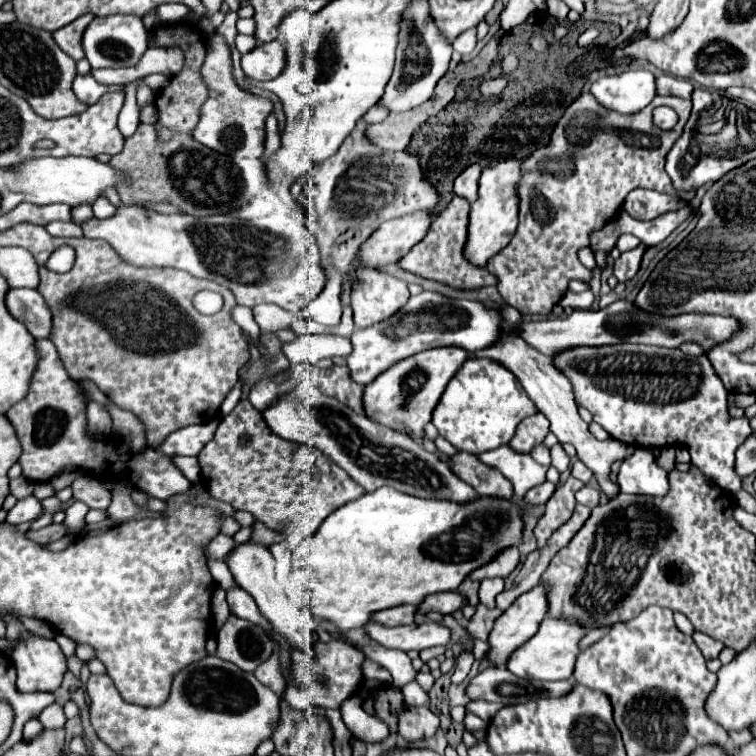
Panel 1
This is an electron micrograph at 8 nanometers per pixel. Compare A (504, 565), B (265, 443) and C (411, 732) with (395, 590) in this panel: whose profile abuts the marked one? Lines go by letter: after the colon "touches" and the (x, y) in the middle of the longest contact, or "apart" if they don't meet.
A: touches (492, 559)
B: touches (334, 511)
C: apart

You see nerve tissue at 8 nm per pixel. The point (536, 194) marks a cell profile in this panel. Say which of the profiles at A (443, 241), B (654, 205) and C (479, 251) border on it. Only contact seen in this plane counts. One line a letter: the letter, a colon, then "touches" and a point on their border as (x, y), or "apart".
A: touches (493, 274)
B: touches (654, 190)
C: touches (517, 215)

